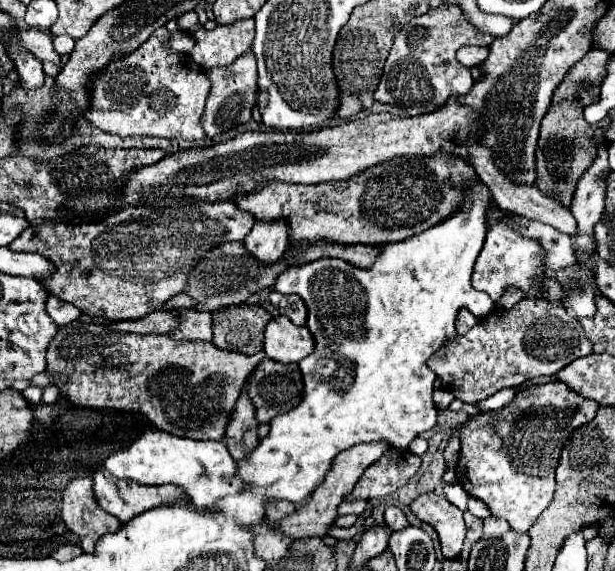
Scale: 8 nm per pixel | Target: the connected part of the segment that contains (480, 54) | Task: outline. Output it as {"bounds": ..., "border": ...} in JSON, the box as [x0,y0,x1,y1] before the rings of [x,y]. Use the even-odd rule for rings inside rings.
{"bounds":[457,47,489,67],"border":[[[461,47],[457,51],[457,59],[465,67],[477,67],[479,63],[483,63],[487,59],[487,51],[489,51],[489,47]]]}

